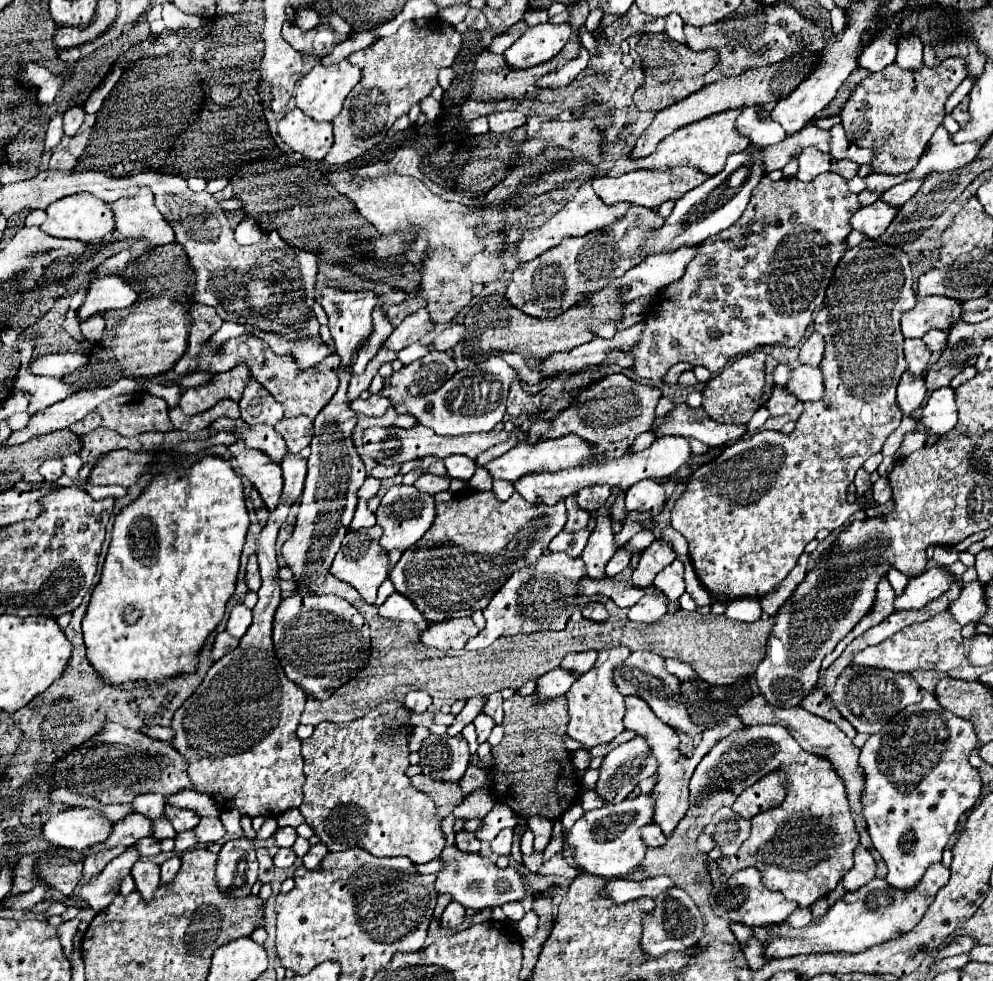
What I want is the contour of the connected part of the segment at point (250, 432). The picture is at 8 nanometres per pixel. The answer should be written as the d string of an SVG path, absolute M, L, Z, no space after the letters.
M253 426L247 430L237 430L237 436L249 446L257 448L263 454L267 454L273 462L281 464L285 456L289 456L289 450L285 446L285 440L273 430L273 426Z

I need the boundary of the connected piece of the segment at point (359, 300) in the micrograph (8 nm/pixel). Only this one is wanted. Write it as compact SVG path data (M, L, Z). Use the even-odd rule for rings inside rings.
M323 286L321 294L317 296L317 300L321 302L323 310L327 312L329 318L329 330L337 348L337 354L341 356L343 364L349 362L349 358L353 356L355 350L361 348L361 340L367 338L373 332L373 324L371 324L371 310L377 302L377 294L373 290L361 290L361 292L349 292L349 290L339 290L339 288L331 288L331 286Z

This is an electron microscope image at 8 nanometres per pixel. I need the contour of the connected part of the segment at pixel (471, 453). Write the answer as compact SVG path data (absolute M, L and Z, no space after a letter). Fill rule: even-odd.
M417 424L413 428L397 428L397 426L387 426L387 428L379 428L379 426L371 426L363 430L363 448L369 452L369 456L373 460L377 460L379 464L391 464L391 466L399 466L403 462L409 460L417 460L425 454L435 454L439 458L451 456L451 454L465 454L469 458L475 458L479 452L487 450L493 444L505 442L509 438L509 434L505 430L501 432L485 432L485 434L469 434L469 436L437 436L433 430Z

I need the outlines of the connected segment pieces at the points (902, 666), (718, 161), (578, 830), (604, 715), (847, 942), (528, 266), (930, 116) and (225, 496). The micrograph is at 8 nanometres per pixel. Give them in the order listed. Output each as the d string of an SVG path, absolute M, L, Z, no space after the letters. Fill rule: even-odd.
M945 610L937 616L903 628L901 632L893 634L891 638L883 640L877 646L867 646L851 660L849 668L869 666L869 668L885 668L891 672L913 672L913 670L941 670L947 672L957 668L965 660L965 646L961 638L961 624Z
M727 110L727 112L719 112L713 116L707 116L703 120L697 120L693 124L687 124L679 130L675 130L671 136L667 136L665 140L661 140L659 148L645 158L631 158L631 156L621 156L613 168L609 170L607 176L617 178L625 172L631 170L639 170L639 168L667 168L667 166L693 166L709 176L721 172L721 168L725 168L725 160L729 154L733 152L741 152L749 146L749 140L745 140L745 136L737 136L733 122L737 118L741 110Z
M641 794L635 800L623 800L619 804L609 804L609 806L597 808L597 810L589 810L569 830L561 832L561 838L563 838L563 850L561 850L561 854L565 850L569 850L573 862L583 872L597 874L597 876L603 876L603 878L613 878L613 876L619 878L619 876L635 872L639 868L639 862L641 862L641 858L645 856L645 850L647 850L645 842L639 836L639 828L645 826L645 824L651 824L651 822L653 822L653 800L649 800L649 794L647 796ZM599 830L603 830L603 838L597 838Z
M625 646L613 648L599 652L599 658L595 666L581 678L575 680L575 684L569 688L565 694L567 700L567 714L569 714L569 724L567 724L567 736L577 740L583 750L591 750L599 744L611 742L617 734L621 734L623 728L623 716L625 716L625 696L617 690L613 684L613 672L619 664L627 660L631 652Z
M933 864L929 872L923 876L921 884L913 888L913 892L897 892L889 888L885 880L873 878L869 884L855 892L845 892L841 900L837 900L821 918L811 920L803 928L793 928L787 922L769 924L767 940L761 942L765 950L765 958L789 958L795 954L811 954L811 952L861 952L871 946L877 946L901 932L911 930L925 914L935 892L947 884L949 868L943 864Z
M631 206L631 210L625 214L625 220L617 220L613 228L589 232L577 238L563 238L559 246L549 248L513 272L505 298L529 316L557 316L575 306L575 302L581 298L581 292L597 292L597 288L605 288L605 284L611 284L619 274L637 266L643 236L661 224L663 218L655 210Z
M947 58L935 68L921 68L917 72L913 70L901 70L895 64L873 72L869 78L865 78L849 96L847 104L841 110L841 124L845 128L847 140L873 150L873 160L871 160L871 170L879 174L901 174L909 172L917 166L929 138L935 134L939 124L945 118L945 102L953 94L953 90L965 80L967 70L965 70L965 60L963 58Z
M205 456L177 474L155 476L141 496L115 516L103 574L83 618L87 658L99 670L103 682L131 686L137 680L145 680L161 684L175 674L195 672L195 656L207 634L221 622L225 604L235 590L247 526L249 516L241 478L229 460L221 456Z

